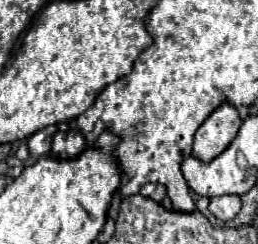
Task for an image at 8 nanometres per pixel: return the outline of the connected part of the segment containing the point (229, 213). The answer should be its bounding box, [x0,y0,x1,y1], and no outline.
[209,195,241,221]

